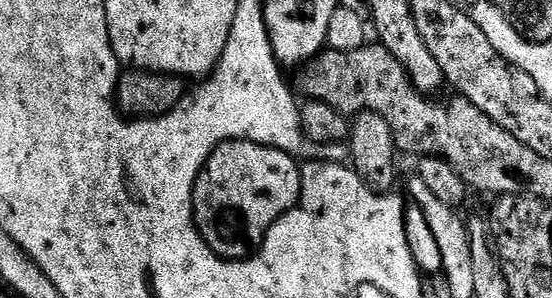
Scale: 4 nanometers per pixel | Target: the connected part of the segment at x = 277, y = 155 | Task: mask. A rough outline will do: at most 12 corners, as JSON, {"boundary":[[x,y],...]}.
{"boundary":[[248,140],[199,171],[195,225],[248,259],[299,201],[300,161]]}

